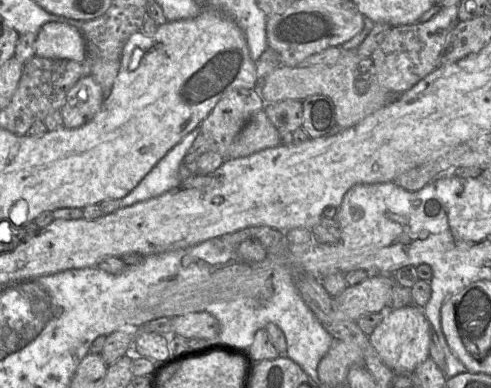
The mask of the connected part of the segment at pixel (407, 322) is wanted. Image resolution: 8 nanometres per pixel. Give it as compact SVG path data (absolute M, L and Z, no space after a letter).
M410 304L400 309L388 310L369 340L380 359L390 369L399 372L413 372L429 357L431 325L423 308Z

